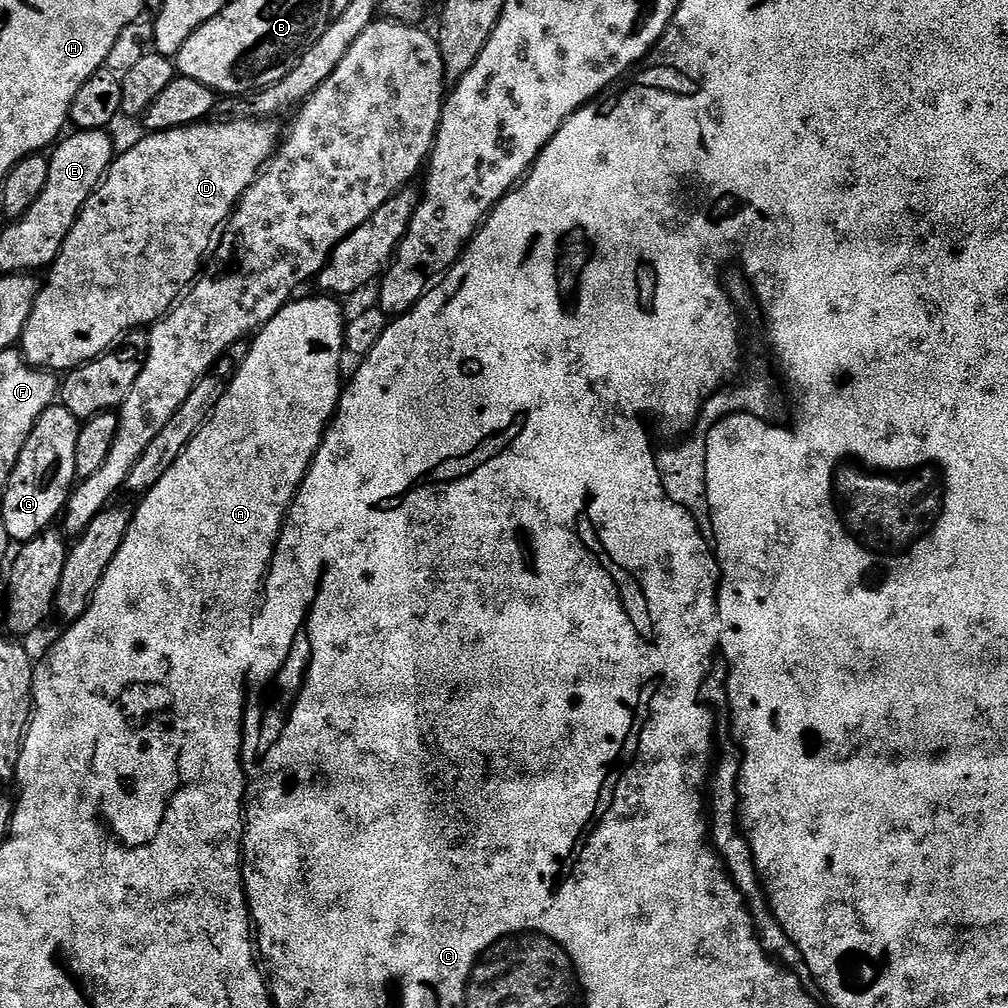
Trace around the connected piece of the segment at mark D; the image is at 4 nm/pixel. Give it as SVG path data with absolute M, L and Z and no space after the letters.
M220 118L217 124L212 123L188 124L185 128L171 128L165 132L141 135L141 140L133 148L126 149L121 156L119 153L113 159L107 176L100 181L100 186L92 193L92 197L84 203L84 208L74 222L58 258L47 269L48 281L46 279L43 281L40 292L36 295L34 310L30 310L30 318L26 322L24 333L20 336L18 348L32 367L42 368L57 374L67 374L79 364L97 360L102 353L109 351L117 341L124 338L119 338L119 336L124 336L127 332L134 331L135 328L145 327L144 329L147 329L162 319L176 305L177 300L196 283L202 272L200 263L203 262L204 255L207 254L208 247L212 244L212 235L219 228L221 231L222 225L236 211L237 204L244 197L244 191L256 181L260 169L271 160L272 153L276 151L282 139L282 128L279 128L276 125L279 123L272 118L267 120Z

